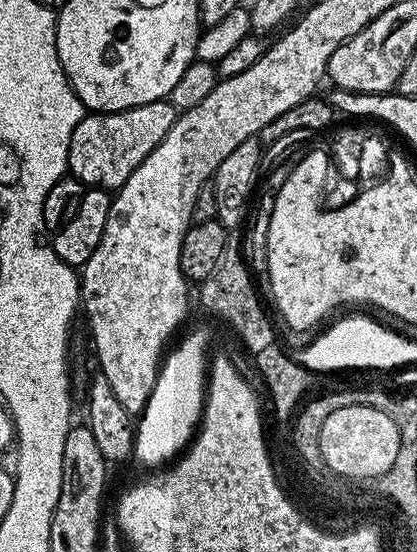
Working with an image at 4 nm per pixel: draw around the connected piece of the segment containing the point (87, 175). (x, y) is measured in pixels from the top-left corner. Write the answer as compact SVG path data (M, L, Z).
M161 99L126 111L82 115L79 125L75 125L75 133L71 133L68 174L89 189L122 187L127 177L143 165L147 153L167 137L178 114L171 102Z

